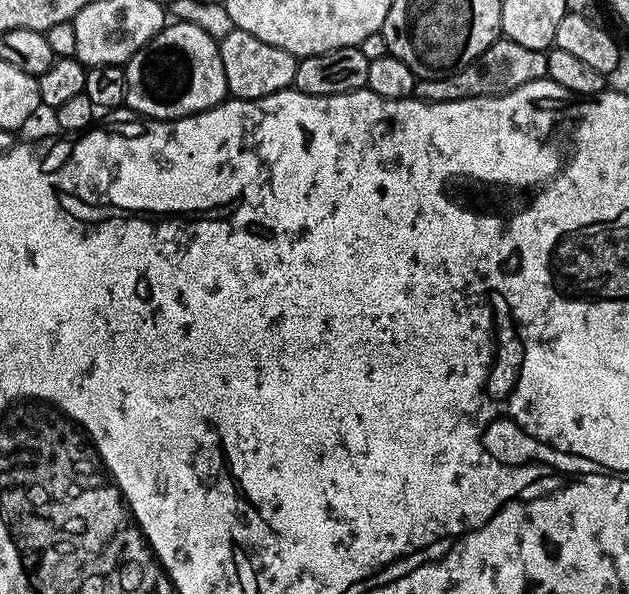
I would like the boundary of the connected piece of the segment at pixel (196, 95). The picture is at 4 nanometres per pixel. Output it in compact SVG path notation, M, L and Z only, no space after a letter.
M181 21L167 22L148 45L125 63L126 101L133 114L147 119L179 119L212 109L227 98L218 40L204 29Z

